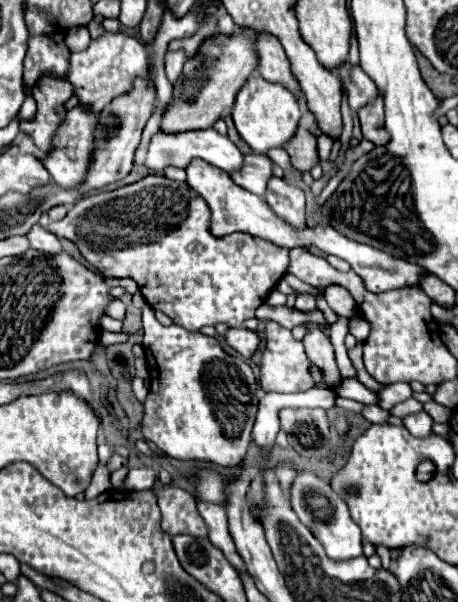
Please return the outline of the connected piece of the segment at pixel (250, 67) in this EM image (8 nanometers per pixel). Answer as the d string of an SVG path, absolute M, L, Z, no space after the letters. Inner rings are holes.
M238 29L236 35L224 37L216 35L214 39L206 41L200 49L196 59L188 59L184 65L184 73L180 81L174 85L172 103L164 113L162 129L166 133L180 133L188 129L206 129L212 127L216 119L226 115L232 105L234 97L246 79L256 73L256 33L250 29Z

